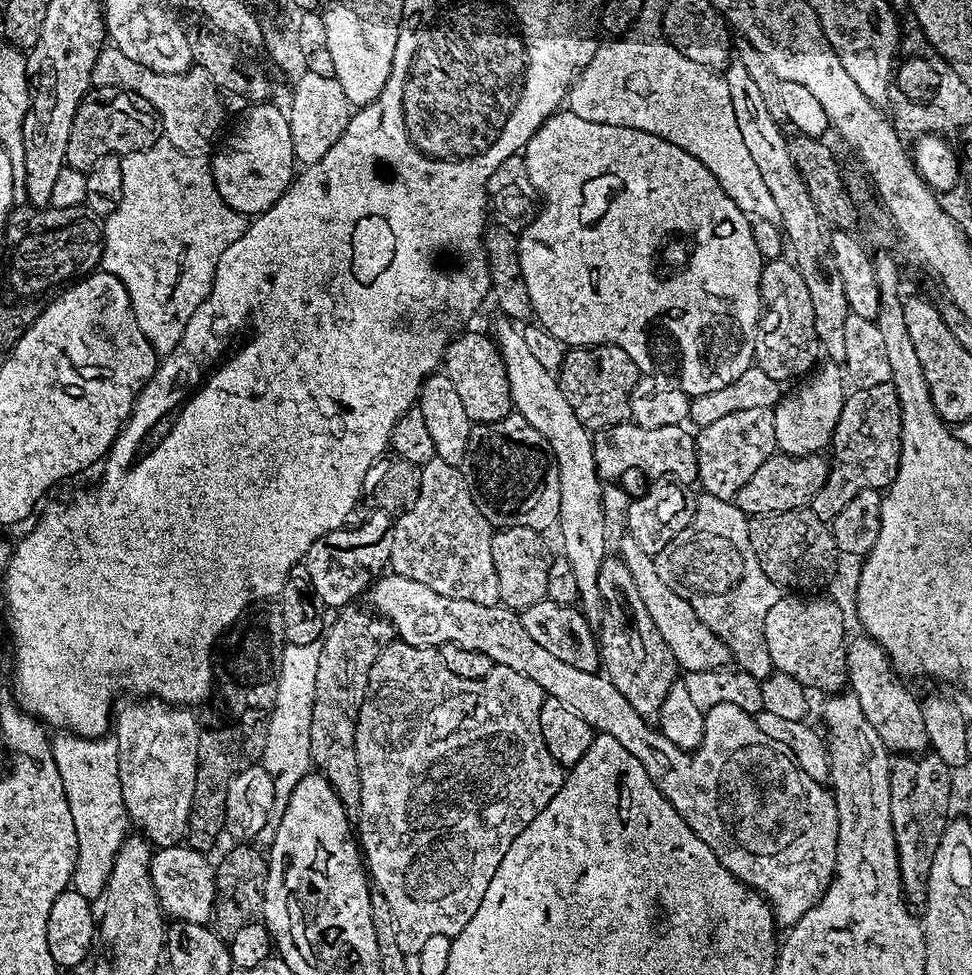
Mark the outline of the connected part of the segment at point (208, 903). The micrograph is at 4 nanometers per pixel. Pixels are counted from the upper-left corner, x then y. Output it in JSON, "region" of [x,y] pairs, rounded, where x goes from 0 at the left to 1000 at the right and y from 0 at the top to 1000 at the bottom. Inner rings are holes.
{"region":[[[192,868],[160,870],[157,873],[153,898],[160,925],[181,946],[213,949],[217,945],[222,924],[222,896],[219,887],[214,887],[214,881],[211,875]]]}

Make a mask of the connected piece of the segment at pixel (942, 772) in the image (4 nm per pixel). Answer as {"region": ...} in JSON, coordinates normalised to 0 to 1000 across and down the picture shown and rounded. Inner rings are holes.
{"region":[[[926,773],[919,778],[916,794],[916,843],[920,847],[920,864],[924,872],[926,908],[931,924],[951,929],[961,876],[977,842],[975,824],[979,821],[980,793],[961,773]]]}

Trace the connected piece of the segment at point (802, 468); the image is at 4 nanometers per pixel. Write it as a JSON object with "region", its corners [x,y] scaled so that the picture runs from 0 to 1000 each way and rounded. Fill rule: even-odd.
{"region":[[[843,464],[831,468],[793,467],[759,503],[755,512],[756,524],[761,527],[766,525],[766,530],[773,531],[832,520],[837,507],[846,503],[846,494],[850,494],[853,475],[853,469]]]}

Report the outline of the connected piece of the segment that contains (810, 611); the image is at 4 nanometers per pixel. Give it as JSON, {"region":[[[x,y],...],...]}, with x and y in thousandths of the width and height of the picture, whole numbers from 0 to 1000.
{"region":[[[811,609],[798,615],[785,636],[785,652],[795,684],[809,690],[828,706],[848,710],[850,714],[871,705],[872,674],[868,652],[868,628],[856,615]]]}

